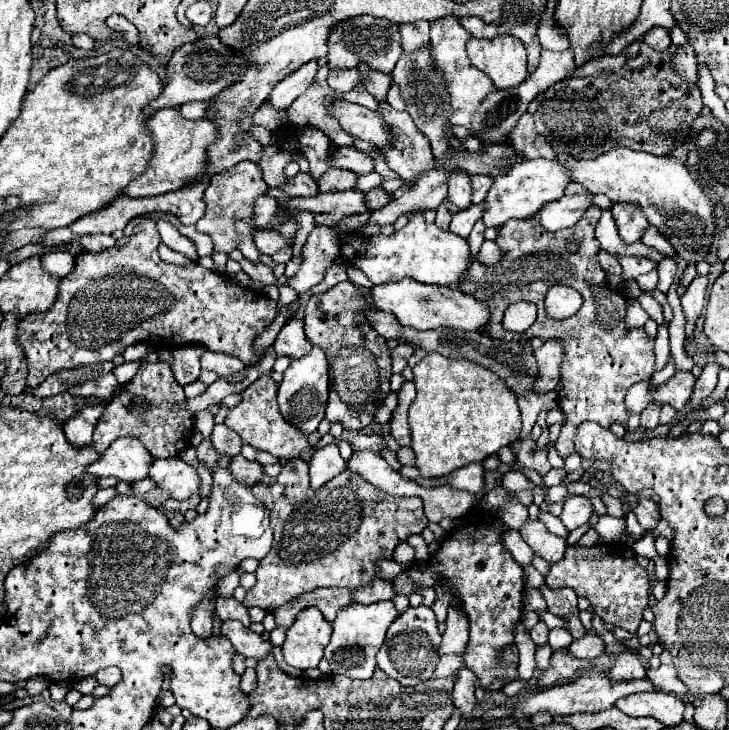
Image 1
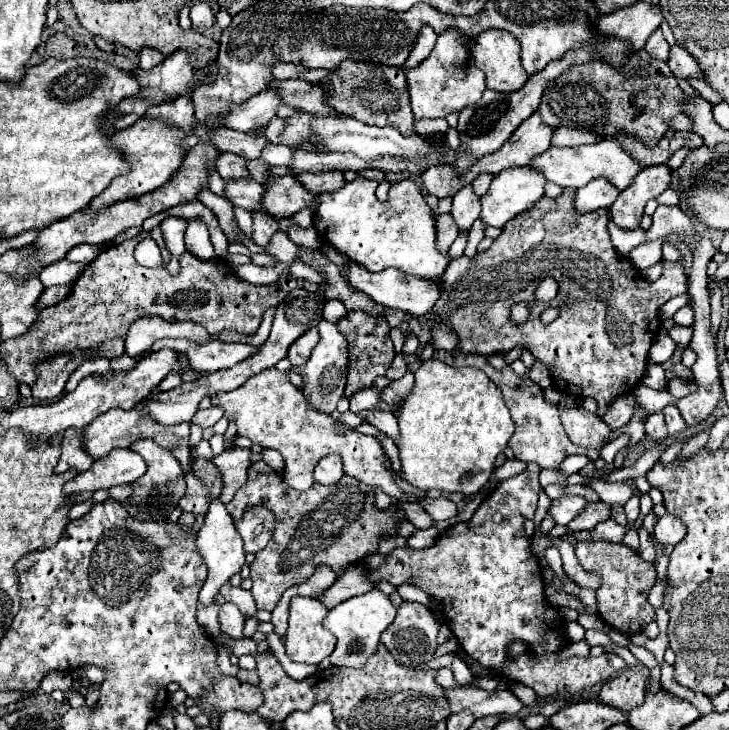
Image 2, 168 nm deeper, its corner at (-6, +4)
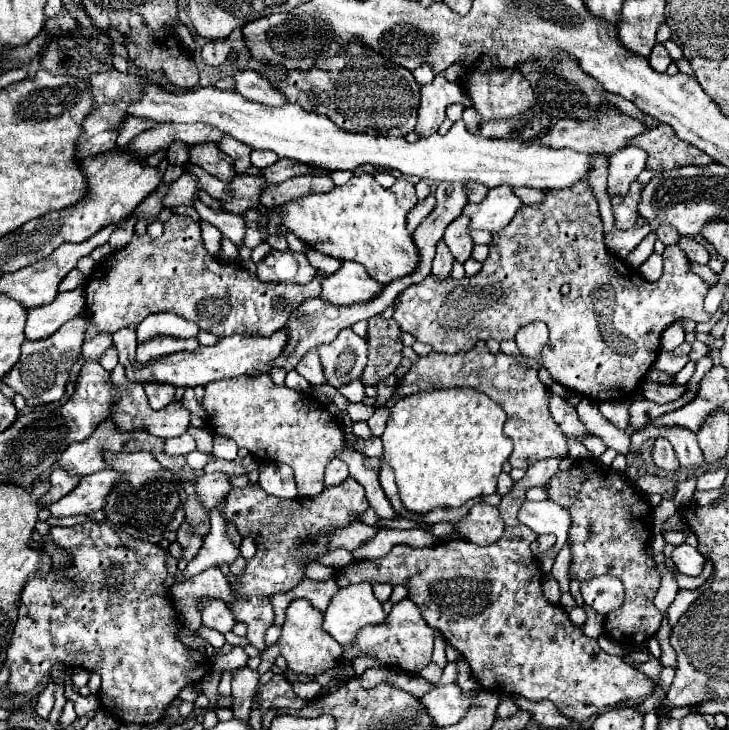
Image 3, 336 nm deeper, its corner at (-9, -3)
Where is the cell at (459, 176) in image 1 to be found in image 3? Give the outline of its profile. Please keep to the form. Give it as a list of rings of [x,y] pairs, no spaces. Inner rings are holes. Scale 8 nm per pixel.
[[[460,215],[446,227],[446,233],[444,233],[444,241],[446,241],[448,249],[460,263],[464,263],[474,249],[474,241],[472,241],[468,225],[470,225],[470,221],[464,215]]]

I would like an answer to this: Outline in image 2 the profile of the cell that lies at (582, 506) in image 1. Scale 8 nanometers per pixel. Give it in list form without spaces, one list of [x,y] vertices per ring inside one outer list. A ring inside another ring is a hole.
[[[561,496],[561,498],[551,502],[547,514],[553,516],[555,524],[565,526],[565,524],[569,524],[583,510],[585,504],[587,504],[587,500],[581,498],[581,496]]]

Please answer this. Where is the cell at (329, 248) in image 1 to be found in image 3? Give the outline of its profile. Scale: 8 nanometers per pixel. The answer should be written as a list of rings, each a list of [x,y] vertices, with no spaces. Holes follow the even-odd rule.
[[[172,215],[170,221],[164,223],[164,235],[162,235],[162,237],[150,239],[148,235],[134,235],[132,241],[130,241],[124,249],[114,251],[110,257],[106,257],[104,261],[100,261],[100,263],[94,267],[92,275],[90,275],[88,281],[86,281],[86,289],[84,289],[84,293],[86,293],[86,309],[84,309],[84,315],[86,315],[86,319],[88,319],[86,339],[92,339],[94,335],[100,335],[100,333],[114,333],[114,331],[118,331],[118,329],[122,329],[122,327],[136,327],[136,325],[140,325],[142,319],[144,319],[146,315],[150,315],[150,313],[174,313],[174,315],[178,315],[178,317],[184,317],[184,319],[188,319],[188,321],[194,321],[200,329],[212,333],[212,335],[216,335],[216,337],[226,337],[226,335],[236,335],[236,333],[238,333],[238,335],[262,335],[262,337],[266,337],[266,335],[272,335],[274,331],[278,331],[278,329],[284,327],[284,323],[288,321],[288,317],[290,317],[290,313],[292,313],[292,307],[296,307],[300,301],[304,301],[304,299],[308,299],[308,297],[318,297],[320,291],[322,291],[320,279],[314,279],[314,281],[310,281],[308,285],[262,283],[262,281],[258,281],[256,275],[250,275],[242,265],[238,265],[238,263],[226,263],[226,261],[214,259],[214,257],[204,249],[204,243],[202,243],[202,237],[200,237],[200,223],[192,221],[192,219],[186,217],[186,215]],[[274,301],[282,301],[284,307],[280,307],[280,309],[274,307]]]

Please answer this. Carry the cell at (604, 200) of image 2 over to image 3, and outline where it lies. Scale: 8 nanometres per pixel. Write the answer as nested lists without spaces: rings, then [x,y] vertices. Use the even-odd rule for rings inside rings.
[[[638,147],[618,149],[610,157],[608,167],[608,197],[624,197],[630,189],[630,183],[638,179],[640,171],[646,165],[646,151]]]

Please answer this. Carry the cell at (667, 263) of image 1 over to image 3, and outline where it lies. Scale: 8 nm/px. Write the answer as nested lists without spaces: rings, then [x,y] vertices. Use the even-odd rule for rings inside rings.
[[[582,181],[570,189],[546,191],[544,203],[522,205],[510,225],[494,235],[490,255],[480,273],[474,277],[434,279],[434,275],[428,275],[422,283],[402,291],[394,319],[402,331],[414,335],[426,345],[432,345],[434,351],[450,355],[474,349],[478,339],[514,339],[522,325],[528,325],[530,321],[544,321],[550,329],[550,339],[542,349],[542,365],[556,383],[596,403],[614,401],[600,397],[620,397],[628,401],[632,397],[630,393],[640,389],[640,381],[656,361],[660,335],[668,325],[680,317],[696,323],[710,321],[710,313],[704,311],[708,285],[702,277],[690,271],[684,251],[678,245],[666,246],[662,259],[664,269],[660,281],[648,283],[642,281],[638,271],[630,271],[624,261],[612,255],[604,243],[598,201],[590,185]],[[564,283],[570,285],[568,295],[560,295],[560,285]]]

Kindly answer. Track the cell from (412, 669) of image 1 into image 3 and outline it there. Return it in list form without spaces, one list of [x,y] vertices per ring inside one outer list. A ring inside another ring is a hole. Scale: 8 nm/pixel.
[[[404,599],[394,605],[394,609],[390,611],[390,615],[382,625],[364,627],[356,637],[356,647],[348,655],[350,657],[372,655],[388,667],[394,667],[394,669],[400,667],[408,673],[418,673],[430,663],[432,645],[434,645],[434,629],[422,619],[420,609],[410,599]]]

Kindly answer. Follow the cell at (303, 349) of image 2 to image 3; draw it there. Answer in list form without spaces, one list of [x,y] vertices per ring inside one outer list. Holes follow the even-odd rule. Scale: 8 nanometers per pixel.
[[[308,351],[296,365],[296,371],[306,379],[310,381],[312,385],[318,385],[318,383],[326,383],[324,379],[324,373],[322,373],[322,365],[320,365],[320,359],[318,359],[318,351]]]

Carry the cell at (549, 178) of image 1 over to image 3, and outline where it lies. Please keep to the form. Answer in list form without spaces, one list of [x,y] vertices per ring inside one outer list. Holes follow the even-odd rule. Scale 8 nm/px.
[[[494,187],[488,191],[482,203],[468,203],[462,213],[470,217],[470,229],[486,229],[490,233],[498,233],[512,221],[520,207],[522,201],[514,195],[512,187]]]

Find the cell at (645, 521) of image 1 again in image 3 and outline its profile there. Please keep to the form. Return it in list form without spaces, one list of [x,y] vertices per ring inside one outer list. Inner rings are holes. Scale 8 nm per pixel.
[[[680,543],[674,547],[672,561],[680,573],[690,575],[690,577],[698,577],[700,571],[704,569],[704,563],[706,563],[706,559],[696,551],[696,547],[692,547],[688,543]]]

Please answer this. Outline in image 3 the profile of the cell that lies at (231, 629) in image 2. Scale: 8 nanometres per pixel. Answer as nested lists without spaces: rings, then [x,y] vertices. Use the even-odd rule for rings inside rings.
[[[204,601],[200,603],[202,609],[202,623],[210,629],[216,629],[220,633],[228,633],[234,627],[234,615],[230,611],[230,607],[224,601]]]

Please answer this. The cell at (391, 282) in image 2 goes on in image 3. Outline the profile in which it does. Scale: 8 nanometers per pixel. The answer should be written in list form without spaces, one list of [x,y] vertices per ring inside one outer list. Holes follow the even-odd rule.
[[[344,261],[342,267],[324,277],[322,281],[322,299],[334,305],[354,305],[354,303],[368,303],[382,291],[382,283],[370,279],[366,269],[354,261]]]

